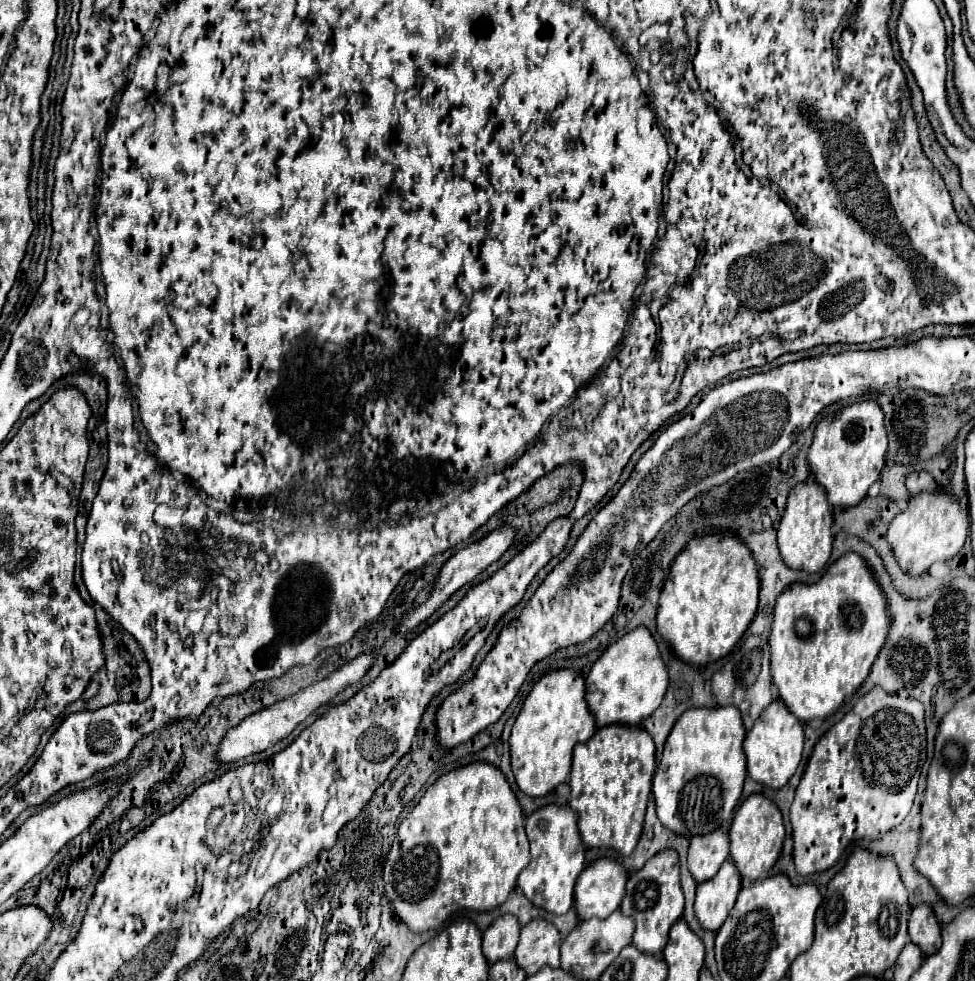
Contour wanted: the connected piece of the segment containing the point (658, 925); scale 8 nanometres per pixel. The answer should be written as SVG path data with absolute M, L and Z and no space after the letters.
M673 849L659 851L653 859L649 859L643 869L633 873L627 881L627 893L621 901L623 915L635 919L637 929L633 935L633 945L641 947L649 955L659 955L665 949L669 939L669 929L683 915L683 891L679 883L679 861Z

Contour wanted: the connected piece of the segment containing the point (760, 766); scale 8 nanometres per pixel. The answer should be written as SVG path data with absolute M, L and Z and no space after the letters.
M773 701L765 711L761 711L757 723L747 733L743 741L743 751L747 759L747 773L757 783L779 789L795 773L801 753L803 753L803 723L785 707L781 701Z

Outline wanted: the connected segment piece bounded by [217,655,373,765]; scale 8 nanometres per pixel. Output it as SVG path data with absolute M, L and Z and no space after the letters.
M359 655L355 661L343 665L341 669L337 669L333 675L329 675L327 679L291 695L289 699L283 699L283 701L277 701L273 703L271 707L263 709L263 711L257 711L253 715L249 715L247 719L243 719L239 723L239 727L233 727L227 731L225 739L221 739L221 747L217 749L217 763L223 765L223 763L233 763L233 761L241 761L253 753L261 753L265 749L269 749L271 745L275 745L277 741L281 741L283 737L287 737L309 713L313 713L317 707L321 707L323 703L327 703L331 697L335 697L339 691L343 691L347 685L355 683L357 679L361 679L367 669L371 667L373 663L373 655Z

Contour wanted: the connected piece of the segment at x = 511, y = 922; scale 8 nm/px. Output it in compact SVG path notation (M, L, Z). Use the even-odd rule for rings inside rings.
M501 915L483 933L483 955L489 963L513 957L521 925L515 915Z

